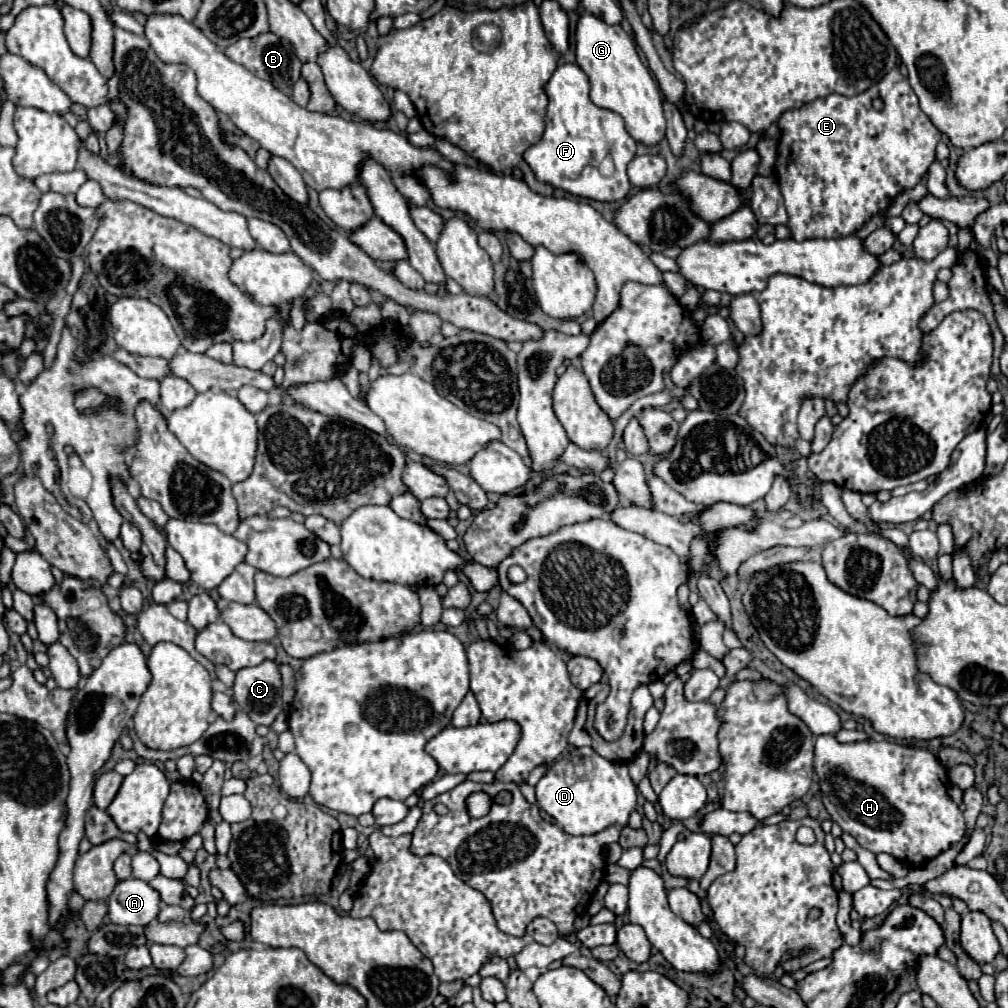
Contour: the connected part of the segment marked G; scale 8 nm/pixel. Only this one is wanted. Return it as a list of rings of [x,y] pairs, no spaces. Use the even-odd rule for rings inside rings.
[[[582,12],[576,28],[576,62],[590,78],[590,98],[596,106],[620,114],[628,134],[648,148],[666,138],[666,116],[662,110],[660,88],[642,64],[634,42],[620,24],[610,26],[590,12]]]

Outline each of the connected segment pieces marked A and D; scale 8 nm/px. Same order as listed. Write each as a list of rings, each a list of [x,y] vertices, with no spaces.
[[[138,878],[118,882],[108,898],[108,918],[114,924],[150,924],[160,910],[160,894]]]
[[[572,748],[558,758],[536,784],[536,800],[538,806],[572,836],[596,834],[608,826],[624,828],[628,826],[630,814],[638,808],[636,784],[628,774],[628,766],[600,758],[592,748]]]

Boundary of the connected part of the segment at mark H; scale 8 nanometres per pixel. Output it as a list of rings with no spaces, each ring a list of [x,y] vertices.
[[[824,734],[816,738],[814,770],[830,818],[874,854],[886,852],[910,868],[922,868],[966,834],[964,816],[946,794],[946,770],[928,750],[886,740],[840,744]]]

